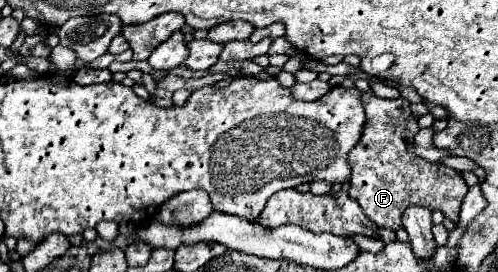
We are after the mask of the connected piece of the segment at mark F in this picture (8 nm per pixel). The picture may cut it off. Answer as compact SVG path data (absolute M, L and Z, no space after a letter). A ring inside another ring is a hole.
M369 88L361 96L363 108L367 112L367 124L361 140L349 152L351 166L351 190L349 196L359 202L363 212L381 228L399 230L403 228L401 216L409 206L427 206L431 210L441 210L445 218L457 222L461 202L469 190L463 174L445 168L443 164L427 162L415 154L413 138L419 132L417 116L411 114L409 102L405 98L385 100L373 94Z

